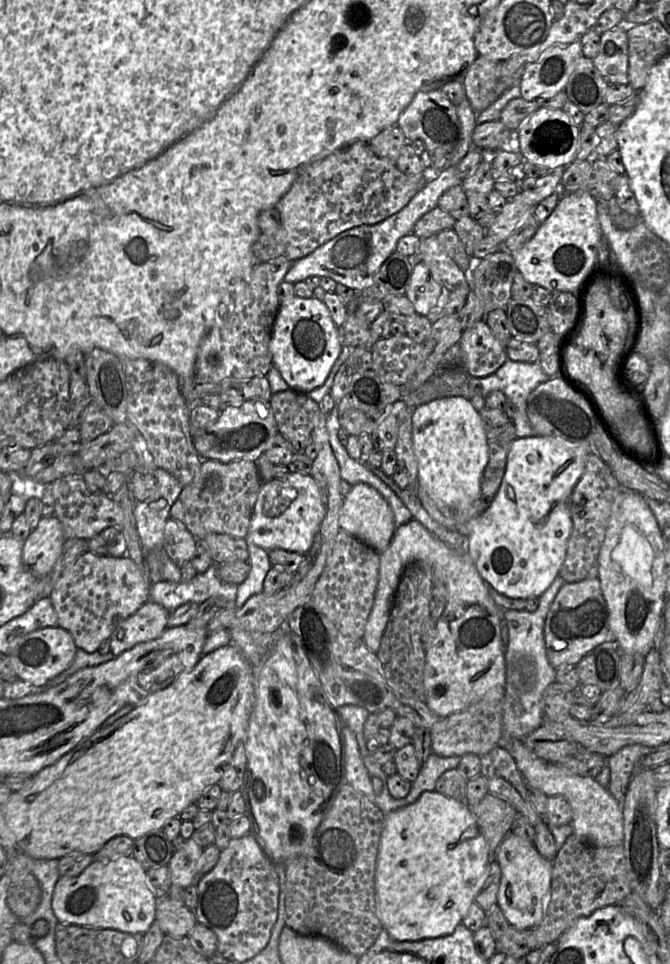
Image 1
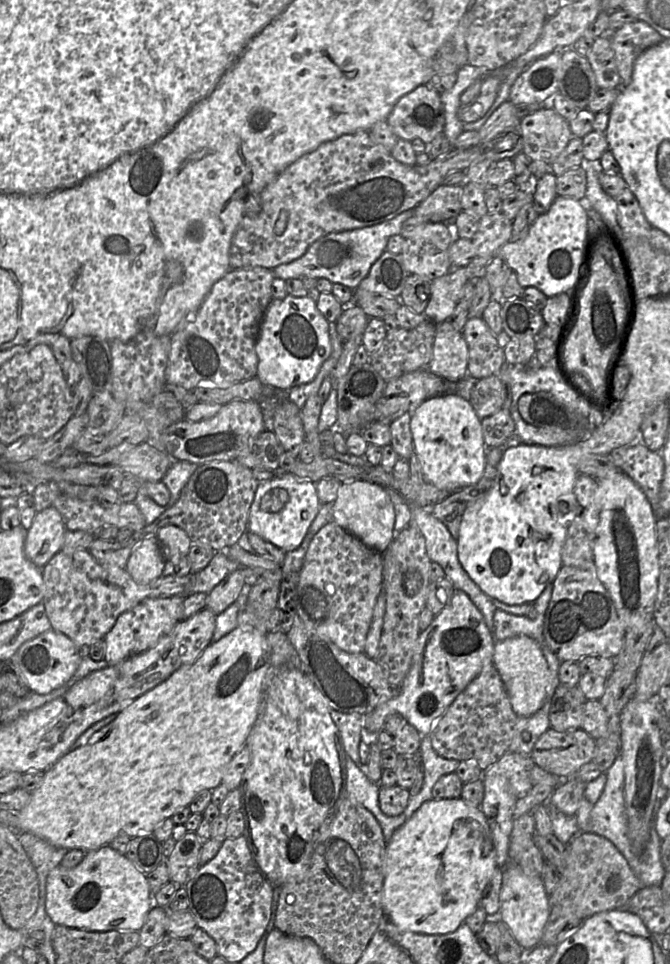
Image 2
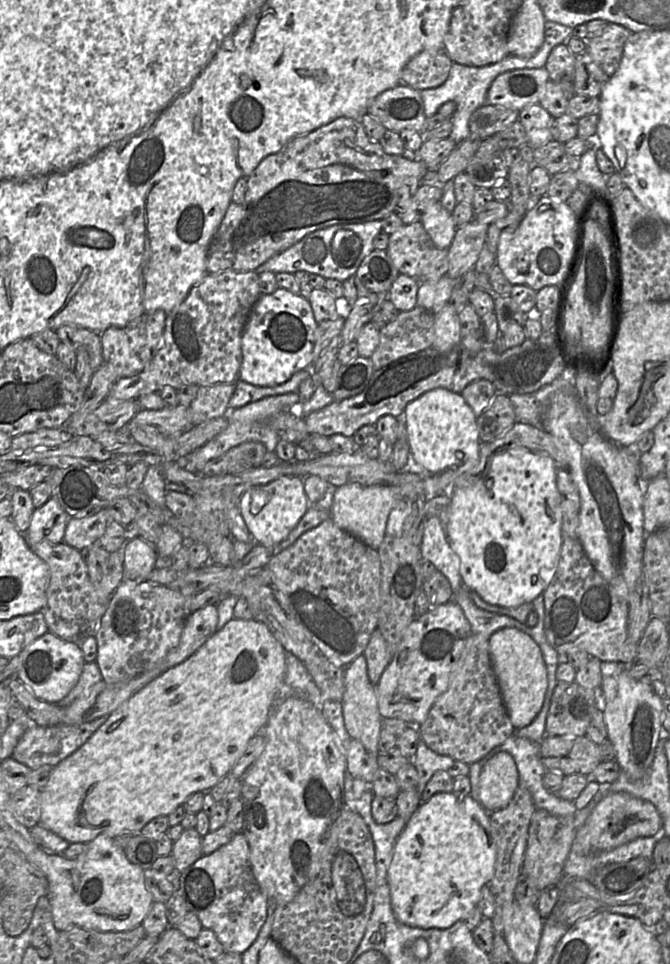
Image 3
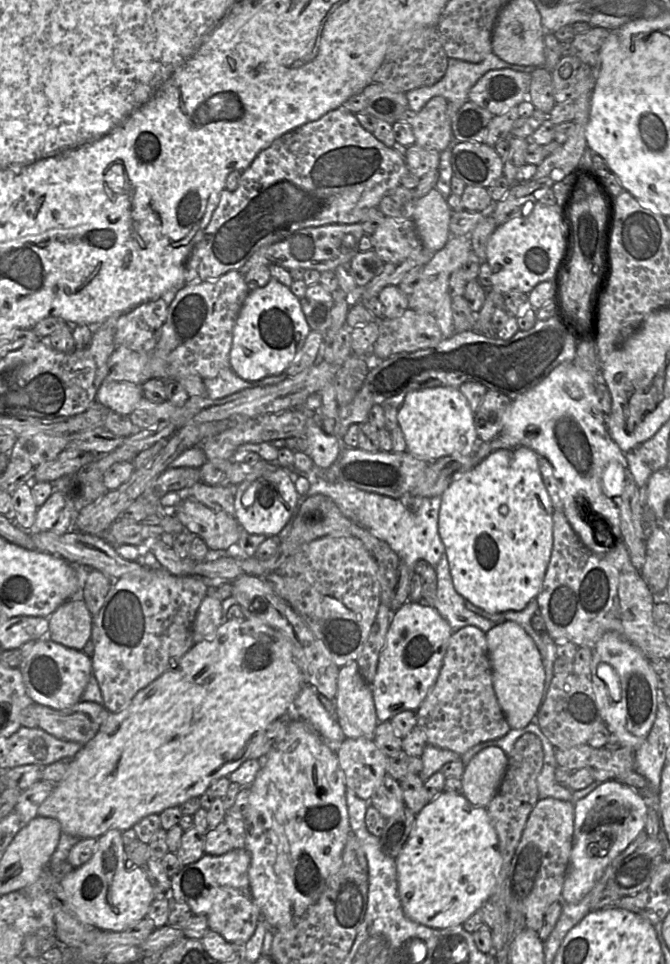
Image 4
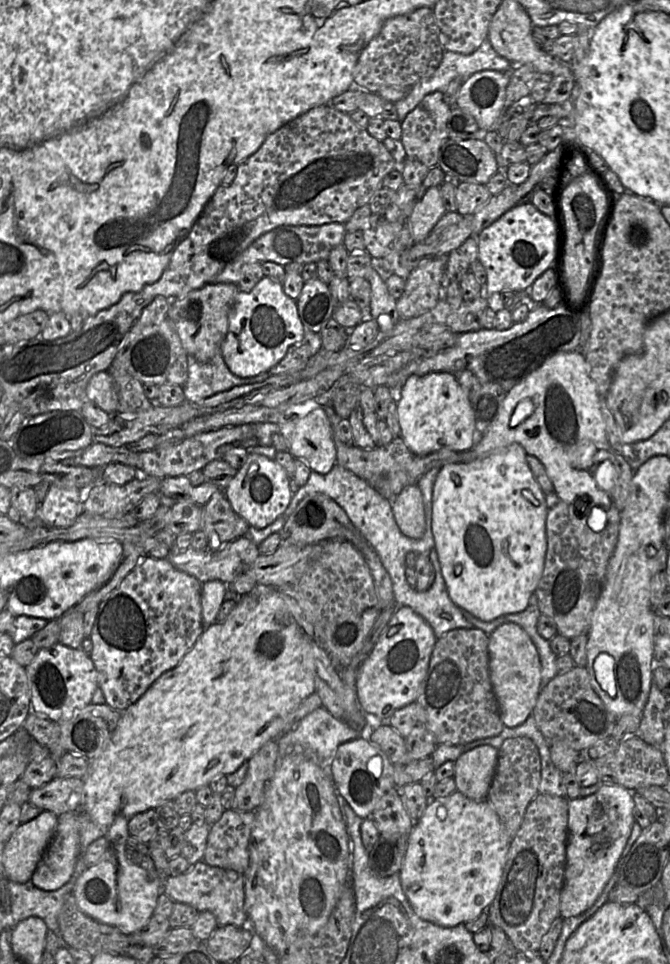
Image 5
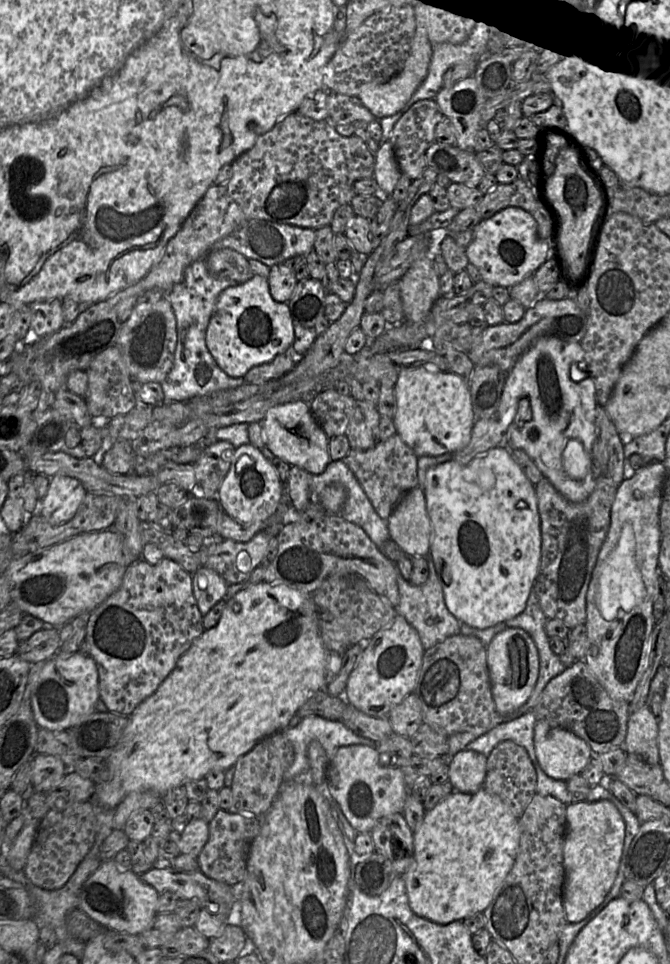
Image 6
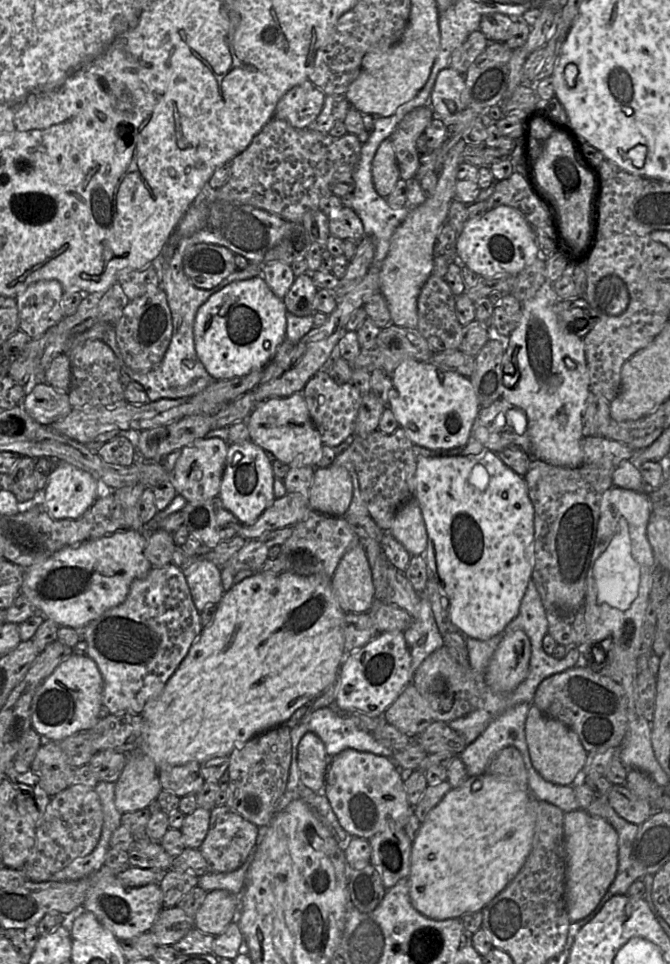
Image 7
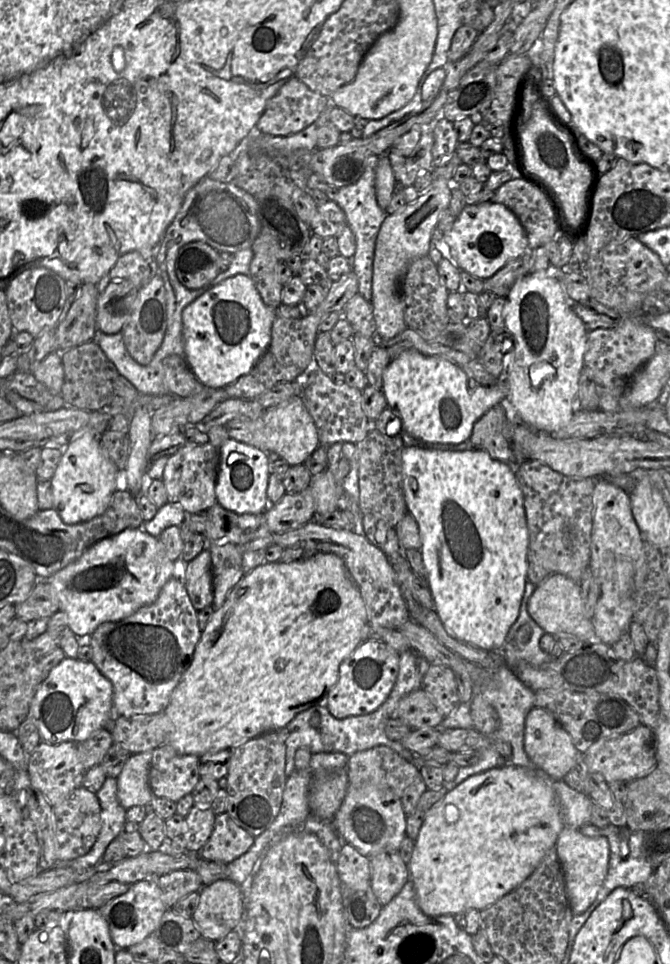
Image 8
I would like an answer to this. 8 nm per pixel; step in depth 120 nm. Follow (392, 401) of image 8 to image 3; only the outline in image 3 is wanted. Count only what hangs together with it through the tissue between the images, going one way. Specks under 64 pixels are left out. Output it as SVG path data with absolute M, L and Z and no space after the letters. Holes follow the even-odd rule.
M447 389L430 390L411 401L404 409L405 427L412 460L430 472L477 463L480 438L477 417L460 393Z

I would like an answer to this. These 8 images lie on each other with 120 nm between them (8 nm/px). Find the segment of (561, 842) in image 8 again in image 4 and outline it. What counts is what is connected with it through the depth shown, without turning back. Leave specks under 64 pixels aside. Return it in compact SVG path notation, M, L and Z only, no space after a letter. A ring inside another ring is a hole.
M617 780L605 781L574 803L573 846L565 876L562 901L578 903L602 877L611 861L645 830L648 806L632 788Z

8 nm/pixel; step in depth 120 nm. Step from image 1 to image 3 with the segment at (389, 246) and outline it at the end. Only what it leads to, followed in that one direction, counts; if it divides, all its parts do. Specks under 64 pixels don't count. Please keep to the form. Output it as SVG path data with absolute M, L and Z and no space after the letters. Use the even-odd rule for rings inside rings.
M380 220L333 225L306 235L287 250L258 266L255 271L291 274L305 271L320 275L325 279L332 278L343 282L355 275L363 259L374 250L373 240L381 232Z

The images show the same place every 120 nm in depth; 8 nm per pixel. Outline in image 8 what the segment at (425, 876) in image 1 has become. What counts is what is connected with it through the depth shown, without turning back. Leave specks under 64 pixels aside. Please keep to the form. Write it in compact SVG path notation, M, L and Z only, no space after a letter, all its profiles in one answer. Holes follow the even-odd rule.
M505 764L468 777L427 812L407 864L416 900L427 916L455 915L468 909L484 910L524 882L565 827L552 779L540 768Z

